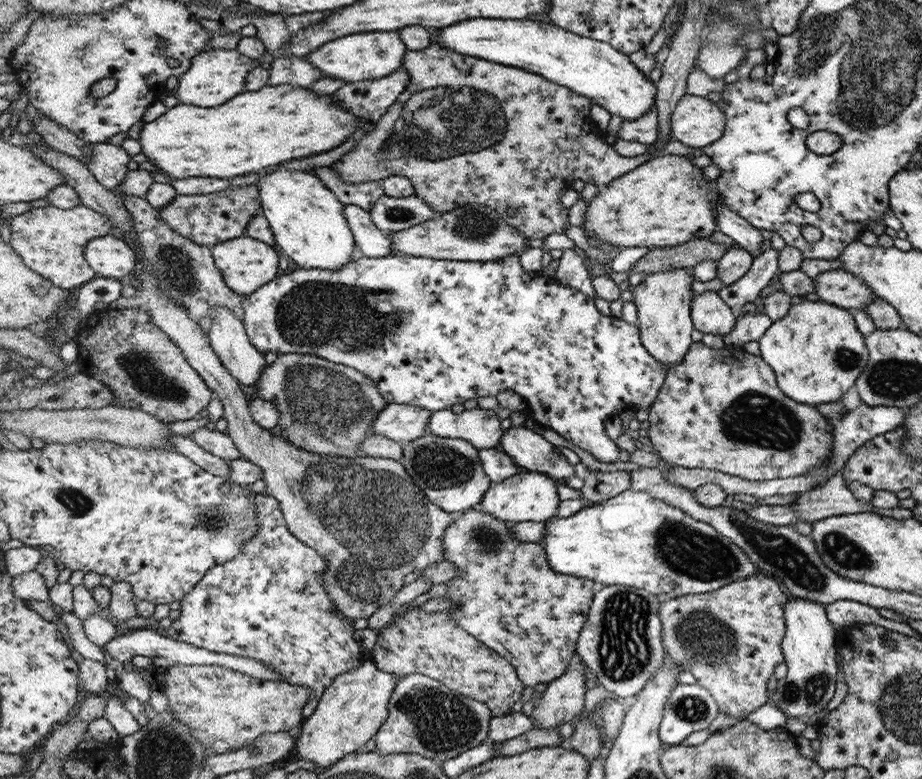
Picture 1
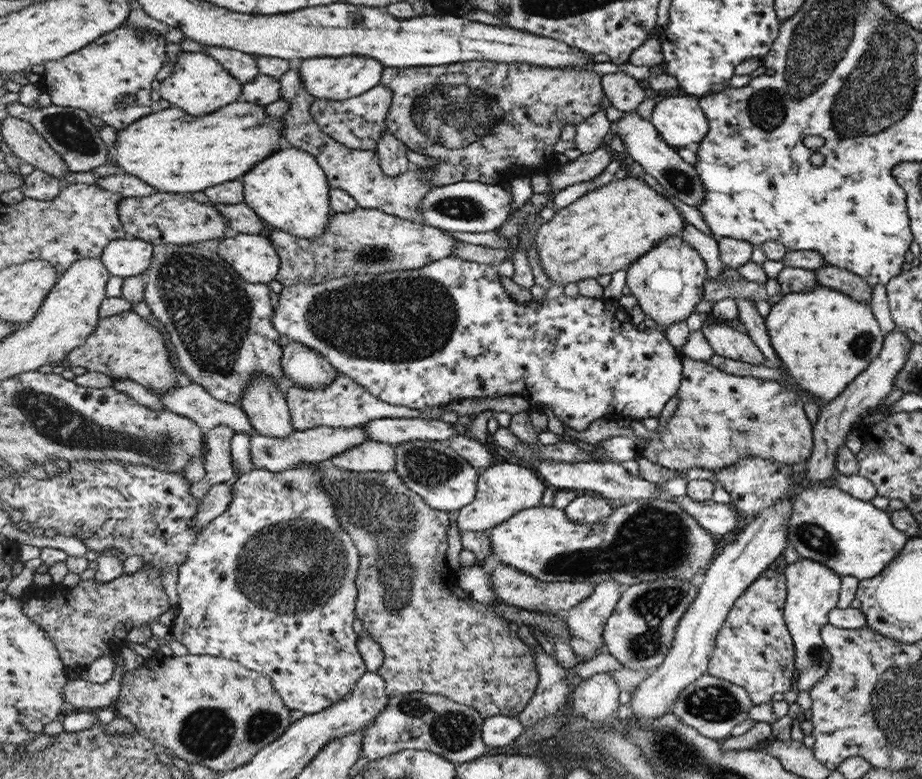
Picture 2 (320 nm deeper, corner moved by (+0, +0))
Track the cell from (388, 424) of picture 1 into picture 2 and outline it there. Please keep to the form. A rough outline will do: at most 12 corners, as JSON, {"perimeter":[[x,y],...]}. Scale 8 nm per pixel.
{"perimeter":[[363,425],[312,427],[286,438],[250,436],[263,472],[330,461],[364,441]]}

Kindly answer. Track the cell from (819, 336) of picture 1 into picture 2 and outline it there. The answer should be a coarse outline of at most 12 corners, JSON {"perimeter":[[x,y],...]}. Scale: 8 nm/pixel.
{"perimeter":[[827,286],[765,325],[793,382],[830,402],[879,356],[870,306]]}

